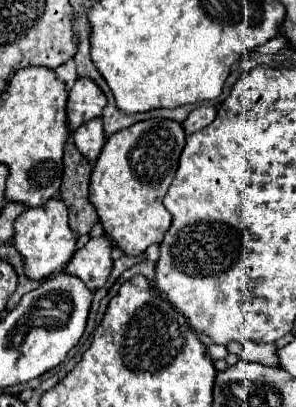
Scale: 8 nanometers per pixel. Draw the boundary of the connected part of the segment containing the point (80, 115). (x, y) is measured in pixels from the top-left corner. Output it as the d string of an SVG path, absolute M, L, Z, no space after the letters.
M88 78L76 80L66 102L66 112L68 112L66 120L68 126L72 128L70 132L74 132L78 126L82 126L92 118L98 118L104 106L106 106L106 96L102 94L102 90L98 90L98 86L92 80Z

